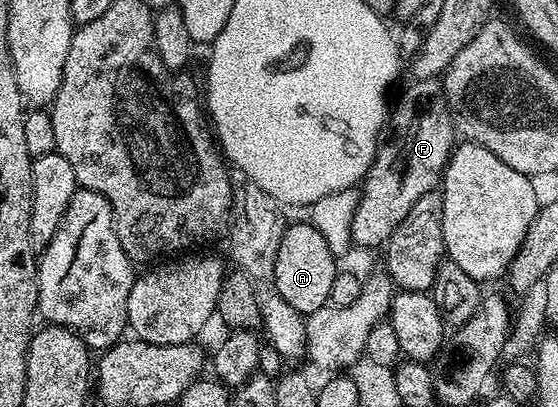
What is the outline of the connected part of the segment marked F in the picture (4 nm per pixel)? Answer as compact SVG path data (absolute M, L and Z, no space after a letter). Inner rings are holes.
M440 78L418 79L410 82L410 87L401 95L397 104L392 104L391 114L387 119L387 130L382 134L373 164L360 184L358 207L355 209L354 221L351 223L352 242L357 247L377 247L388 243L389 238L399 229L403 217L415 209L415 201L423 193L438 190L445 174L445 166L453 155L455 146L455 128L453 118L449 115L449 106L445 103L445 89Z

